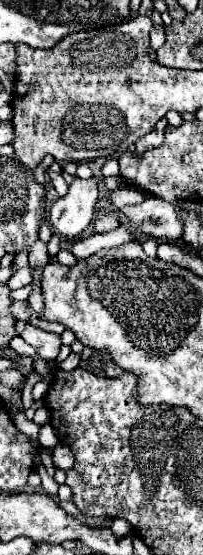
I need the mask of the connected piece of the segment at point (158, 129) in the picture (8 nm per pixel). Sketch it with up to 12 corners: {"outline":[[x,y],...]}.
{"outline":[[166,120],[154,126],[152,132],[134,144],[134,154],[160,146],[164,138]]}

